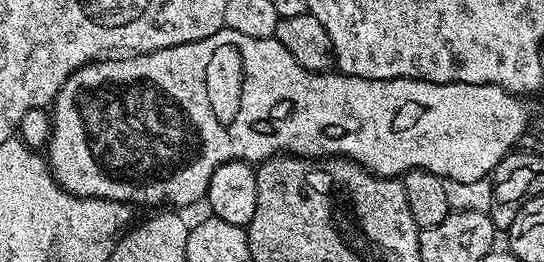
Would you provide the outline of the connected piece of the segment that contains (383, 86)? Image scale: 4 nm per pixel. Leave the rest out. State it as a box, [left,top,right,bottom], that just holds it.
[48,28,527,208]

